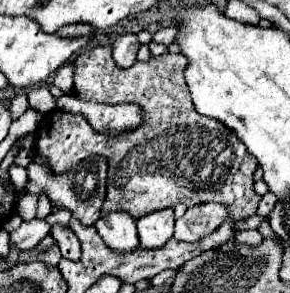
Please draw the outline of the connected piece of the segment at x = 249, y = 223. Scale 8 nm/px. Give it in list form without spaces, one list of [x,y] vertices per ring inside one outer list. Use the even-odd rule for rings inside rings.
[[[256,213],[256,215],[250,215],[250,217],[244,219],[244,221],[236,221],[236,229],[238,229],[238,231],[242,231],[242,229],[258,229],[262,221],[266,221],[266,217],[262,217],[262,215]]]

